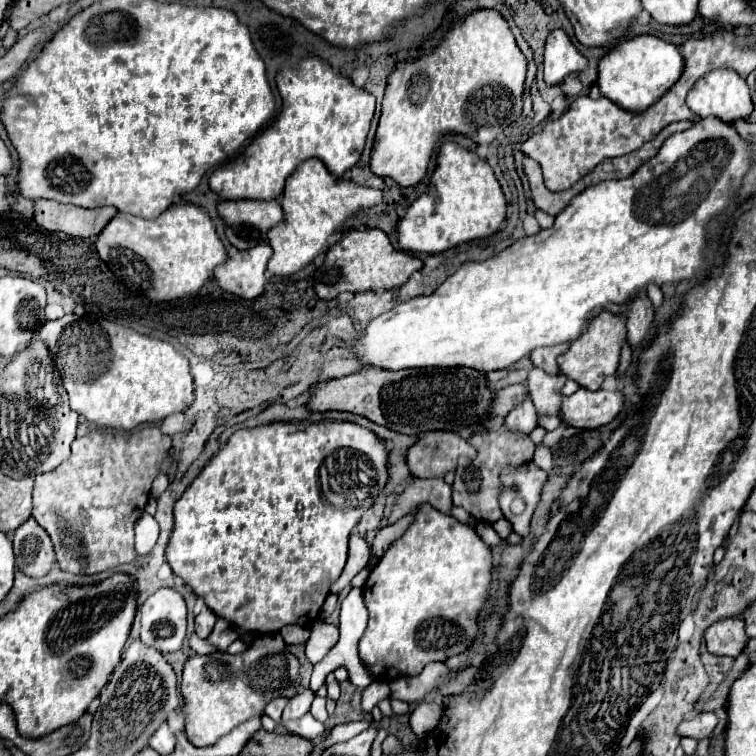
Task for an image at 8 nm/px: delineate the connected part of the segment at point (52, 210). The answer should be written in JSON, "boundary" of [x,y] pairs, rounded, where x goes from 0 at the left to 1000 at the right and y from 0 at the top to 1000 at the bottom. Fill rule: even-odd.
{"boundary":[[[66,263],[45,266],[45,292],[61,306],[79,306],[93,313],[127,316],[138,298],[156,282],[153,274],[111,276],[101,271],[85,271]]]}

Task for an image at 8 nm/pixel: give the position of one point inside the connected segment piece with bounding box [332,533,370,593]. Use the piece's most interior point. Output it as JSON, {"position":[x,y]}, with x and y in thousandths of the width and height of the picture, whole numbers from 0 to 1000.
{"position":[474,734]}

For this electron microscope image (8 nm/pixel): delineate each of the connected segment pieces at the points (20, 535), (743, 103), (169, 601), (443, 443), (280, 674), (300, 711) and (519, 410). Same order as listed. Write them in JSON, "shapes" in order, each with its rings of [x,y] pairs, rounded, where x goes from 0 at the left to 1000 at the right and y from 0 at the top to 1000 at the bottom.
{"shapes":[[[[34,687],[21,702],[19,702],[19,734],[21,734],[21,750],[40,761],[40,763],[56,763],[61,761],[71,739],[71,724],[63,710],[63,705],[48,694],[48,689]]],[[[942,91],[939,97],[934,97],[931,102],[926,102],[921,107],[921,112],[915,112],[915,118],[910,120],[907,128],[910,142],[923,152],[923,155],[937,155],[944,152],[958,163],[968,163],[974,157],[984,157],[989,155],[989,149],[995,149],[995,131],[992,131],[992,120],[987,107],[968,91]]],[[[212,779],[185,803],[185,845],[214,864],[235,861],[246,840],[246,798],[230,779]]],[[[566,570],[537,599],[548,631],[587,631],[603,620],[606,604],[630,604],[630,594],[601,570]]],[[[370,837],[349,840],[333,848],[333,853],[315,866],[278,864],[251,866],[241,890],[241,940],[246,975],[259,988],[283,985],[294,972],[302,972],[312,959],[323,956],[333,946],[341,946],[362,922],[370,922],[376,909],[397,901],[394,872],[378,858]]],[[[394,909],[392,919],[381,927],[373,951],[394,951],[394,948],[399,948],[399,946],[410,938],[413,925],[415,925],[415,917],[413,917],[410,911],[405,911],[405,909]]],[[[696,525],[690,536],[683,536],[669,549],[669,562],[688,573],[701,573],[709,565],[709,541],[706,541],[701,525]]]]}

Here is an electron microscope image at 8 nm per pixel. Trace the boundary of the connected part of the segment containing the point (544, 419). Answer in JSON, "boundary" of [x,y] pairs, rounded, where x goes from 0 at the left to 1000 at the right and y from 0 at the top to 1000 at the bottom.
{"boundary":[[[712,546],[712,565],[717,565],[717,567],[722,567],[722,570],[733,570],[735,565],[741,565],[741,554],[738,552],[733,552],[733,549],[714,549]]]}

